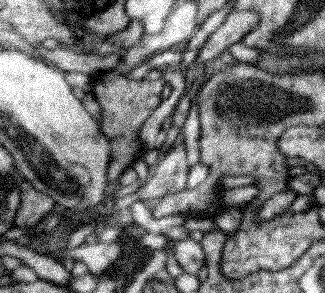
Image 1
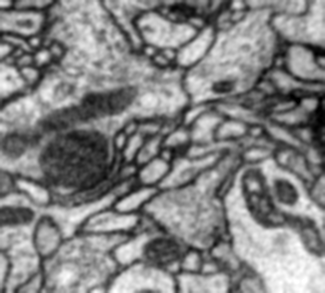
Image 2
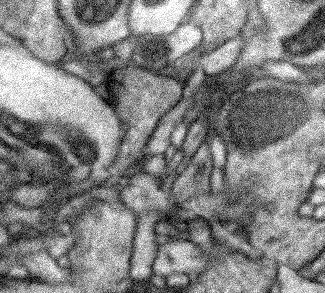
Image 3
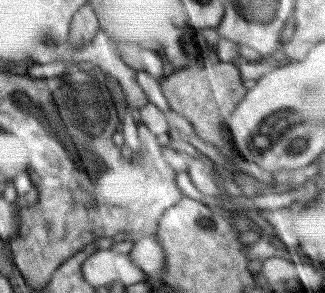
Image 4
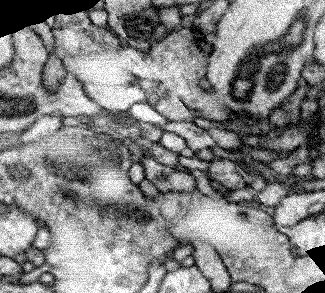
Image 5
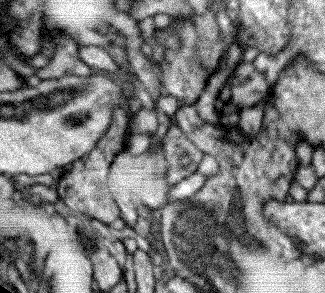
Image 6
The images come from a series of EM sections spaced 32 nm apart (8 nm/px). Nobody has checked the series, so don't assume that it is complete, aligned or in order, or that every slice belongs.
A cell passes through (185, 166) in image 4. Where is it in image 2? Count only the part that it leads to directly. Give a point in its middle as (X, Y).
(182, 137)

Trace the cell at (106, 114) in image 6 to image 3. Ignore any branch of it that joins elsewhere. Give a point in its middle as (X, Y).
(13, 83)

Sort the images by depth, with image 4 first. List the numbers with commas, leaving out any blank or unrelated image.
4, 2, 5, 3, 6, 1

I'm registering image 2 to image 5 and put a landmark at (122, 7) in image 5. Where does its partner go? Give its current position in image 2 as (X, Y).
(144, 272)

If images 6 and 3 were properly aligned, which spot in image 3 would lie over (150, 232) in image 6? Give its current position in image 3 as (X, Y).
(212, 93)

